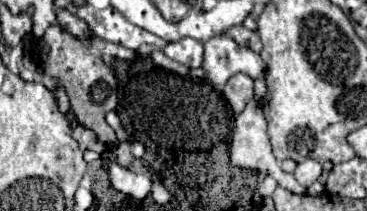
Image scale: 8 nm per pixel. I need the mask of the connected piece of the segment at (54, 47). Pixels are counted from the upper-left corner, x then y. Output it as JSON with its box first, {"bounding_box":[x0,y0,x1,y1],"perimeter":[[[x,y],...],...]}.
{"bounding_box":[42,24,118,146],"perimeter":[[[52,24],[46,34],[44,34],[44,46],[46,46],[46,60],[44,60],[44,76],[42,84],[46,88],[56,88],[56,84],[66,88],[66,94],[72,104],[72,112],[76,114],[78,122],[86,128],[92,128],[98,136],[98,140],[106,146],[114,146],[116,134],[114,130],[102,120],[112,108],[118,108],[118,98],[116,98],[116,76],[108,64],[100,56],[96,56],[88,42],[72,36],[66,32],[62,26]]]}

